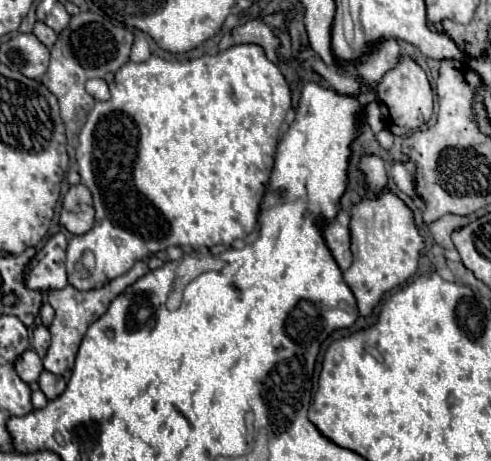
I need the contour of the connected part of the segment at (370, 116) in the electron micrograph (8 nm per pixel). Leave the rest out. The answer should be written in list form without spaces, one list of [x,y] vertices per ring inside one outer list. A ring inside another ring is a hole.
[[[376,102],[370,104],[370,106],[366,106],[366,120],[368,120],[370,128],[372,128],[376,134],[384,128],[384,124],[382,124],[382,116],[380,116],[380,108],[378,108]]]

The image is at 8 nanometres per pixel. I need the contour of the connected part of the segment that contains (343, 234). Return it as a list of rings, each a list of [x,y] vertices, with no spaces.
[[[340,210],[338,218],[324,228],[324,238],[328,248],[332,250],[334,260],[338,262],[340,270],[346,270],[352,264],[350,252],[350,216],[348,212]]]

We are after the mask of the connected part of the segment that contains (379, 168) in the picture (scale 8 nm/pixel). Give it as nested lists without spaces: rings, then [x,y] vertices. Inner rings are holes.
[[[368,156],[368,158],[362,158],[360,168],[364,170],[366,180],[368,180],[368,184],[370,184],[370,188],[372,188],[374,192],[384,190],[386,182],[388,182],[388,178],[386,178],[386,166],[384,166],[384,160],[380,160],[378,156]]]

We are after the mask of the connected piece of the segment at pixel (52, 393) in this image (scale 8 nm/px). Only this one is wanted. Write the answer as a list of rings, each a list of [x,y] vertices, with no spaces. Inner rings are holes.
[[[46,370],[40,374],[38,384],[40,384],[40,390],[46,394],[48,400],[54,400],[54,398],[56,398],[58,394],[62,394],[64,388],[66,388],[66,380],[64,380],[62,376],[56,376],[56,374],[46,372]]]

